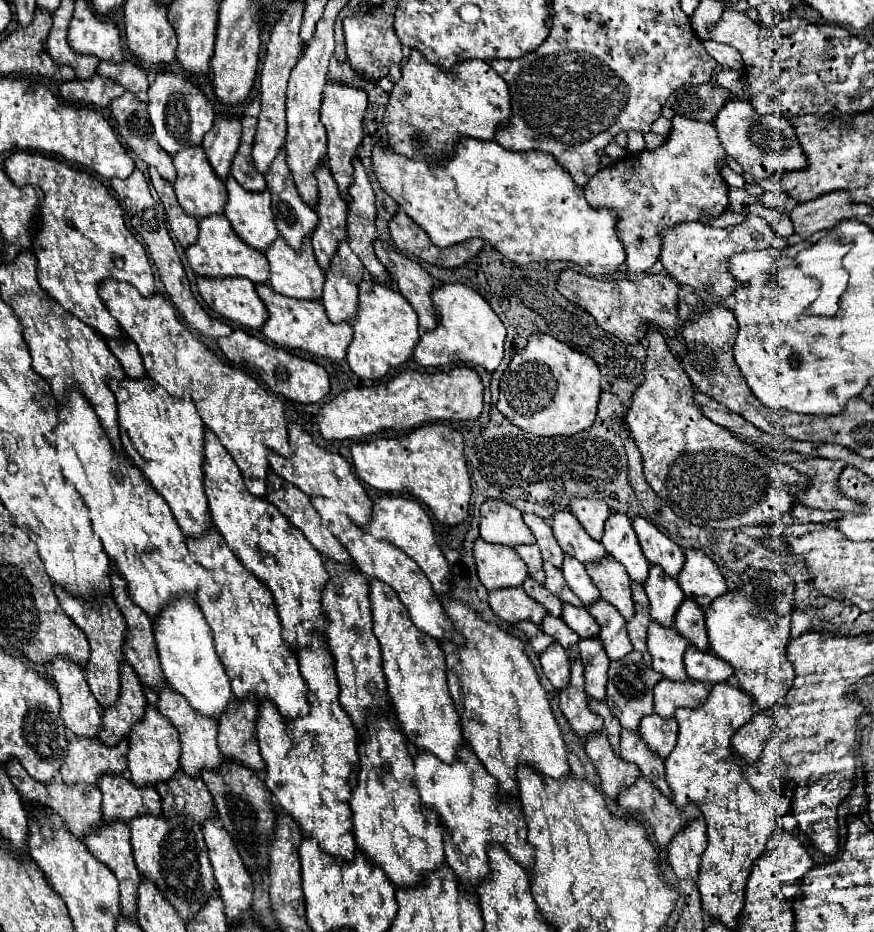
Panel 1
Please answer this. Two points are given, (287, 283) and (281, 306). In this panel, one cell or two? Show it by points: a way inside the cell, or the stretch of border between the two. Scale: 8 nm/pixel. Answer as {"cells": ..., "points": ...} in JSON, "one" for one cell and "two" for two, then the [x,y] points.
{"cells":"two","points":[[268,283],[274,291],[286,297],[303,300],[321,300]]}

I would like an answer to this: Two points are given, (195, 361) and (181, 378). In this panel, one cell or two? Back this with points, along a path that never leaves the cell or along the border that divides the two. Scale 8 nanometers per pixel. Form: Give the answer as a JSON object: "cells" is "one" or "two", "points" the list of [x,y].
{"cells":"one","points":[[189,370]]}

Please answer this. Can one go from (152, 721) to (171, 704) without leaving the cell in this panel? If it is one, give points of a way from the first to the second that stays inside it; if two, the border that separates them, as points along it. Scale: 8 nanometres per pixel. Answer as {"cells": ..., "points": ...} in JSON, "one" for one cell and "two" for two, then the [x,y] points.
{"cells":"two","points":[[157,707],[160,713],[167,717],[178,730],[181,747],[181,768]]}

